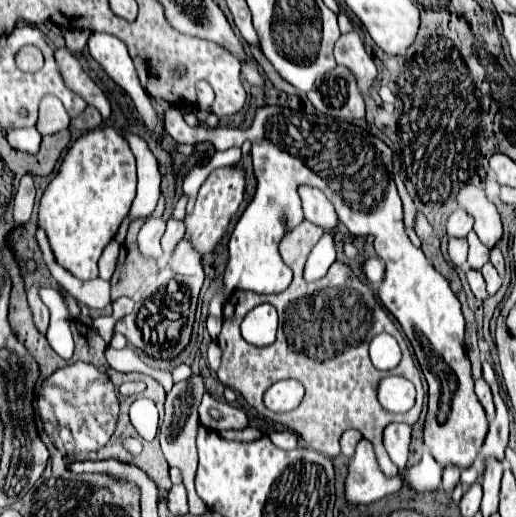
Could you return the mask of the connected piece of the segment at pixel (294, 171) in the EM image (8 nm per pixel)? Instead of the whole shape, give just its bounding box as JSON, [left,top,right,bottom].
[202,105,488,467]

